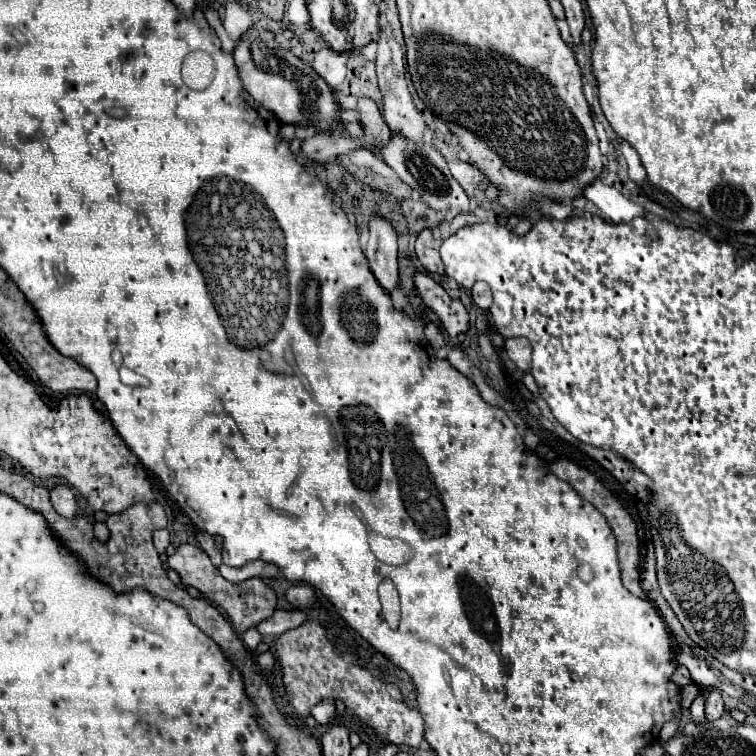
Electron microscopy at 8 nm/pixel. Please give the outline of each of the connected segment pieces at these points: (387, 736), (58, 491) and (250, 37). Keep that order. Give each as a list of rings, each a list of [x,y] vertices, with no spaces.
[[[307,620],[293,632],[285,632],[275,642],[275,656],[283,670],[283,686],[289,694],[289,704],[301,720],[311,714],[311,708],[323,700],[343,702],[345,708],[361,718],[381,740],[381,744],[395,746],[423,746],[423,716],[403,702],[401,690],[395,684],[385,684],[373,678],[371,672],[351,660],[349,654],[337,652],[335,642],[329,640],[327,630],[317,620]]]
[[[57,486],[51,490],[51,504],[63,518],[77,518],[77,502],[69,486]]]
[[[265,20],[251,26],[235,46],[233,58],[243,88],[263,108],[273,112],[283,124],[313,126],[317,134],[321,132],[345,134],[345,128],[343,126],[339,128],[343,108],[337,104],[331,86],[307,62],[299,60],[295,54],[291,54],[291,50],[279,46],[275,42],[275,36],[263,28],[265,28]]]

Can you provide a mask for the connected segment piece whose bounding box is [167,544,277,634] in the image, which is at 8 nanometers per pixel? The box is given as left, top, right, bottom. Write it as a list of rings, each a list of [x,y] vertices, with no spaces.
[[[181,544],[167,562],[171,568],[175,568],[179,572],[183,584],[195,586],[207,600],[211,600],[213,604],[217,604],[219,608],[223,608],[227,612],[237,634],[245,634],[249,628],[257,628],[257,624],[267,620],[277,608],[277,598],[275,598],[273,588],[267,586],[261,578],[249,578],[239,584],[233,584],[219,574],[219,568],[213,566],[209,554],[193,544]]]

